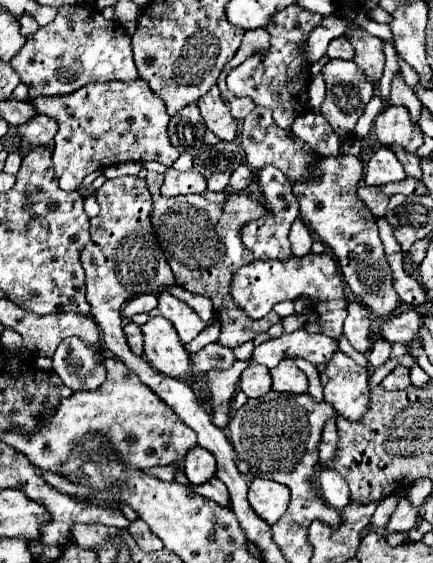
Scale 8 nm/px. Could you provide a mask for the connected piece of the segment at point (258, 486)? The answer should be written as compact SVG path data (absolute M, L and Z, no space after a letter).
M254 477L250 491L248 491L248 501L250 501L252 509L256 511L256 515L272 525L286 511L288 501L290 501L290 491L288 491L288 487L284 487L276 481Z

